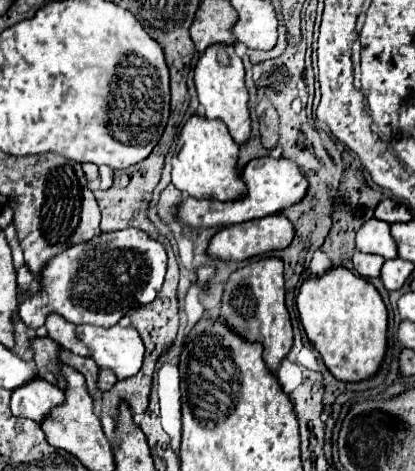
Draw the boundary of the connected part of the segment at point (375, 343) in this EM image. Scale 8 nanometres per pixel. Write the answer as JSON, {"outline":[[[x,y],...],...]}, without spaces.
{"outline":[[[332,266],[324,274],[302,282],[296,304],[308,340],[338,380],[358,382],[378,370],[386,352],[388,310],[378,290],[366,278],[348,268]]]}

